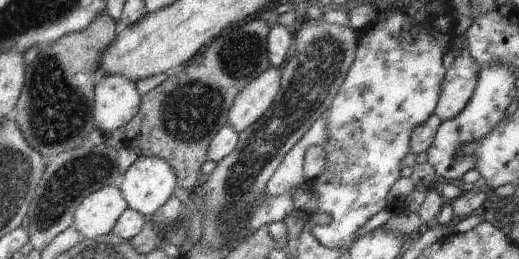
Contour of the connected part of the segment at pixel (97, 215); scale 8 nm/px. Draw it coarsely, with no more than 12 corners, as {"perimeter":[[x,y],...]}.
{"perimeter":[[120,188],[81,201],[73,227],[90,239],[110,234],[128,207]]}

